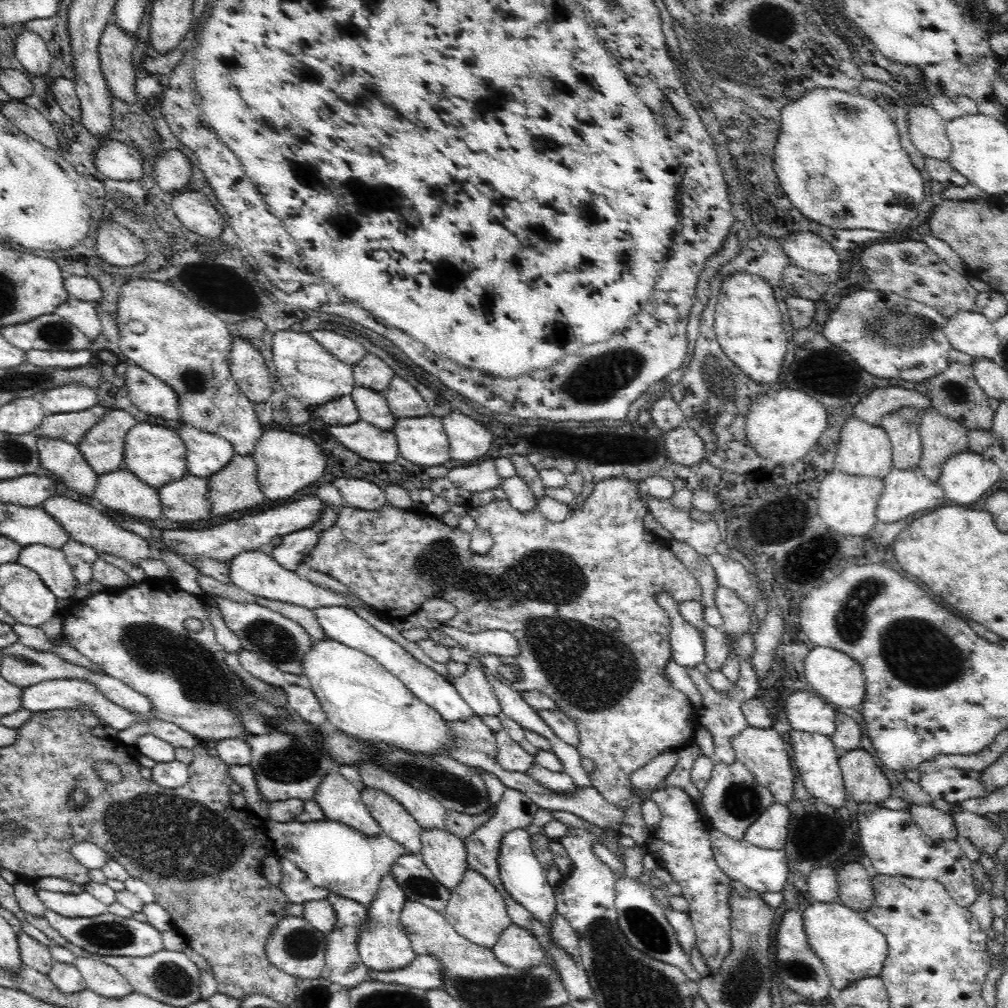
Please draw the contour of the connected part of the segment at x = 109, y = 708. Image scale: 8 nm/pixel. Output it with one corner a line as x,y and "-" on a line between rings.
54,678
54,680
46,680
40,682
40,684
24,687
20,699
22,699
22,706
20,708
33,713
87,706
88,710
95,712
97,716
105,720
105,724
109,728
115,729
119,734
123,734
126,728
129,728
128,726
132,726
137,721
132,713
114,704
114,702
100,692
100,689
93,682
83,678

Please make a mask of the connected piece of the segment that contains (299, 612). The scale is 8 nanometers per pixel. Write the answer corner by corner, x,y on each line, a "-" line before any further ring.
256,598
255,604
264,606
270,610
275,610
285,616
290,617
294,622
300,623
308,632
313,641
325,641
329,638
326,636
322,625
316,618
314,610
296,604
287,604
276,600
266,600
266,598

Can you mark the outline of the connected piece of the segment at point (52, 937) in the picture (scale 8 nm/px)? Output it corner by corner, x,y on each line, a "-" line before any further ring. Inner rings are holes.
27,915
27,921
37,930
40,930
47,938
57,946
66,948
78,958
88,958
97,960
112,966
134,989
134,992
144,994
146,997
154,998
164,1004
176,1007
188,1007
201,1000
199,968
189,960
183,952
173,952
170,950
160,950
146,957
128,957
119,955
109,955
101,957
94,953
74,947
68,943
62,935
52,929
50,923
45,918
36,918

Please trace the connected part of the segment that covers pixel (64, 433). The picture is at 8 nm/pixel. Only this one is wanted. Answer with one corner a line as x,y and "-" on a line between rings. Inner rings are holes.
97,403
80,412
46,415
34,433
37,437
56,438
76,446
107,412
105,406

